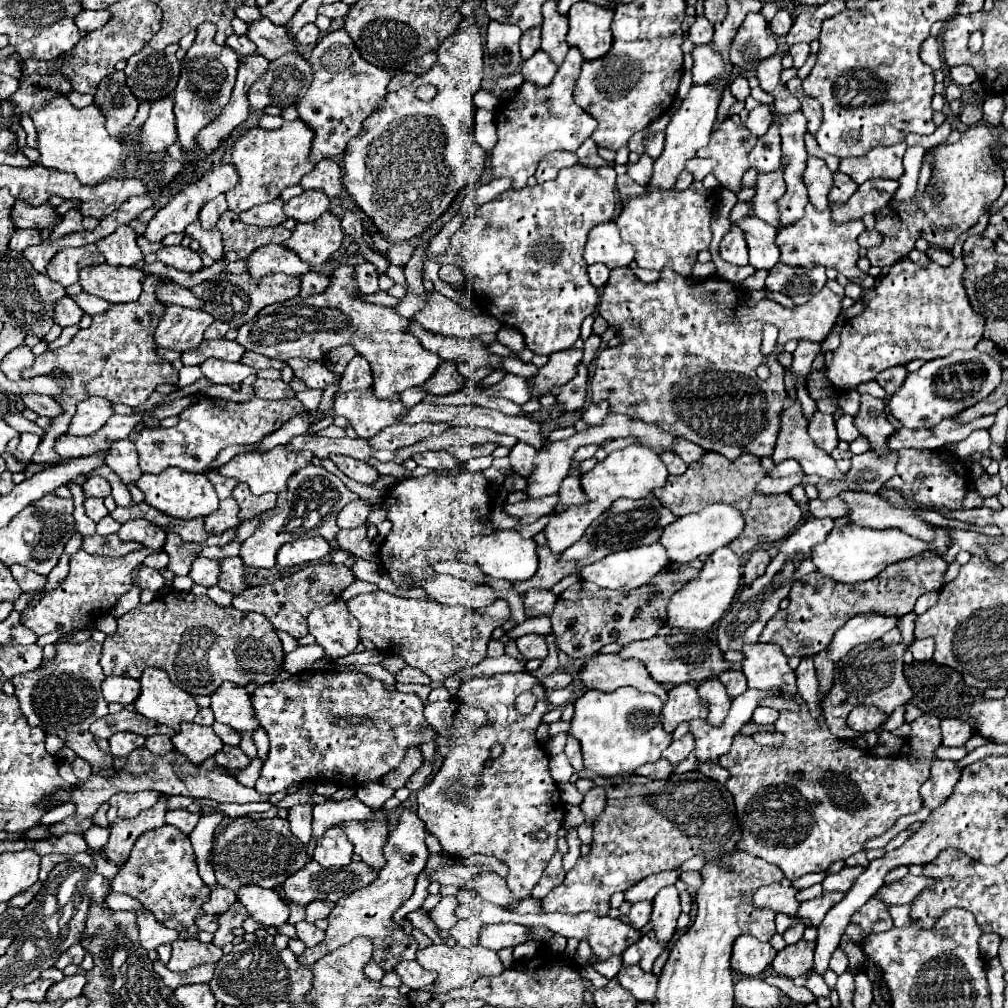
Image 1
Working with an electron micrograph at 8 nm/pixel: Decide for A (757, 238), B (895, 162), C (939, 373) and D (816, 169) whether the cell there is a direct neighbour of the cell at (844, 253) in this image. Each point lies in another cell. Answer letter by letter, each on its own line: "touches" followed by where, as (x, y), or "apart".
A: touches (777, 245)
B: apart
C: apart
D: touches (816, 208)

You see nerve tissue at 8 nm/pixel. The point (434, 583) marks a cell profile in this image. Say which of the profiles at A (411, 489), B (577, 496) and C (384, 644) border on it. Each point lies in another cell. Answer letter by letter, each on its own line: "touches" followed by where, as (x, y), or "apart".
A: touches (424, 579)
B: apart
C: touches (460, 605)

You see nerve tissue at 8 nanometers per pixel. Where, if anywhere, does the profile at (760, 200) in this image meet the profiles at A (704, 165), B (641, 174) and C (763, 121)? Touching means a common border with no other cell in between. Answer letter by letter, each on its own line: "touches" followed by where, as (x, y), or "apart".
A: apart
B: apart
C: apart

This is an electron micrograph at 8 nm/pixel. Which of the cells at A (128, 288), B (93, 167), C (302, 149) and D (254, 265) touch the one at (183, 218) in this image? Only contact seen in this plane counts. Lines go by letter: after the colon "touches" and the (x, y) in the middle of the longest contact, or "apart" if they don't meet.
A: apart
B: apart
C: touches (236, 177)
D: apart

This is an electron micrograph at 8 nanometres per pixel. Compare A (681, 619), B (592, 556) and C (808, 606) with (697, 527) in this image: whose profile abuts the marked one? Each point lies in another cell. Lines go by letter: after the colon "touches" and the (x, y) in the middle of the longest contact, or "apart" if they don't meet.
A: touches (718, 548)
B: touches (663, 528)
C: apart

